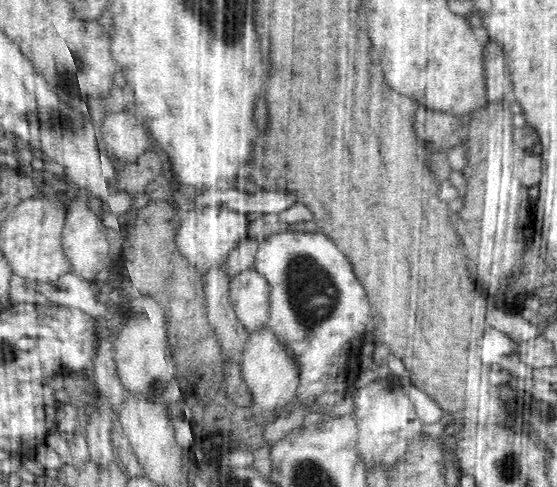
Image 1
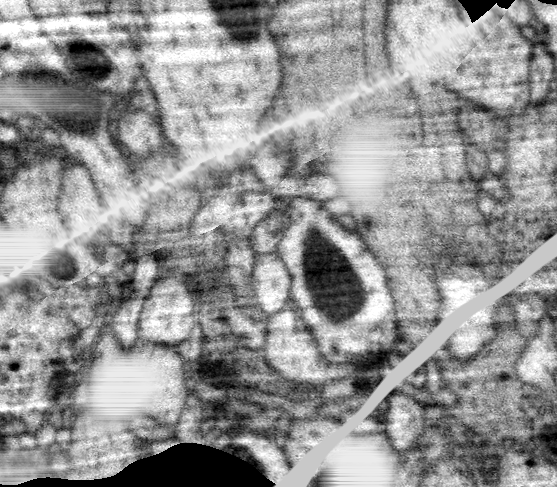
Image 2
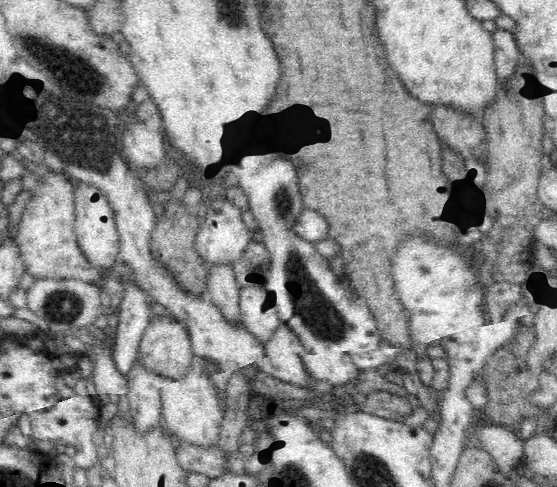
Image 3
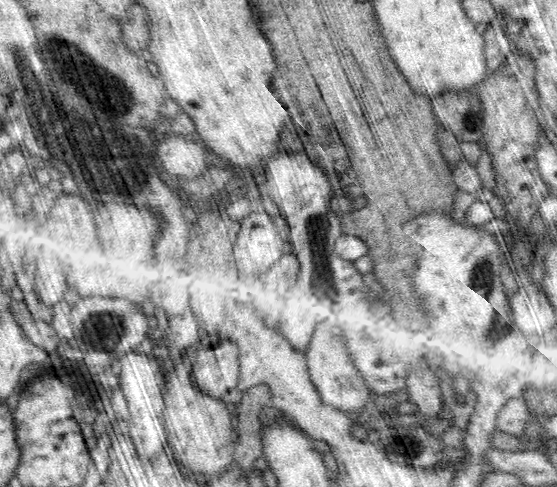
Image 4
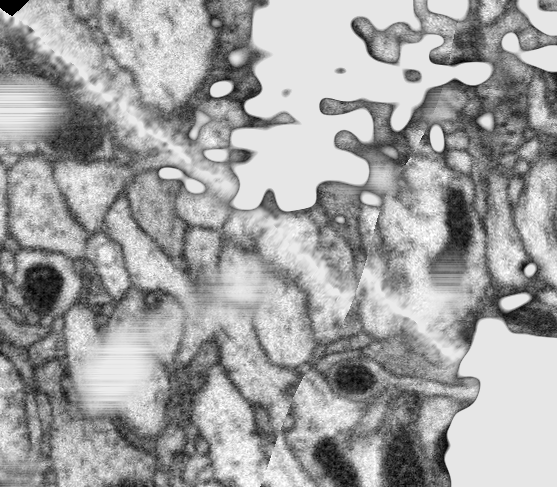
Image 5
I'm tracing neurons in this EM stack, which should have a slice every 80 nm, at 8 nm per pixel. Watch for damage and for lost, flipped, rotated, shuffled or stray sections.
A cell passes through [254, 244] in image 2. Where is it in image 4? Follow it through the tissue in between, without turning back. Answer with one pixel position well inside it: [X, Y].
[282, 279]

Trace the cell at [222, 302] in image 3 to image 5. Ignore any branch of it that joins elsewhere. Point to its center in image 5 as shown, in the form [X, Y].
[201, 251]

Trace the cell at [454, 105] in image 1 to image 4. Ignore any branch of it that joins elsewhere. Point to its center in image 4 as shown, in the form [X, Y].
[429, 38]

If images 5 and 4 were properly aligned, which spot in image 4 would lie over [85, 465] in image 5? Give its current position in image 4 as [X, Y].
[139, 485]

